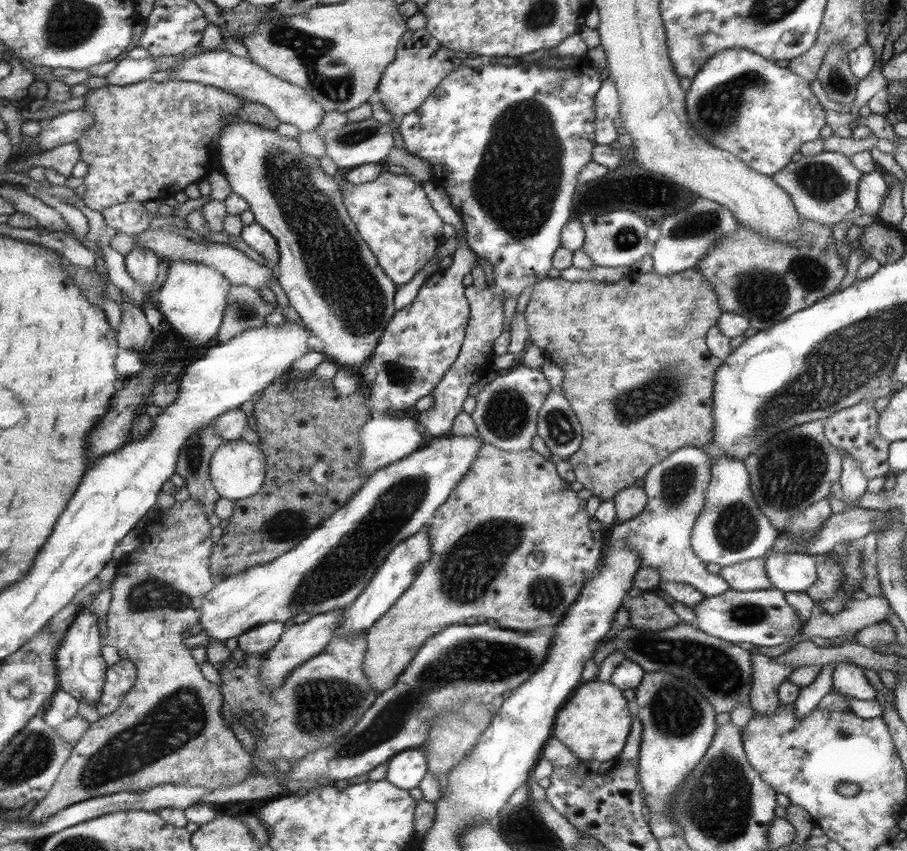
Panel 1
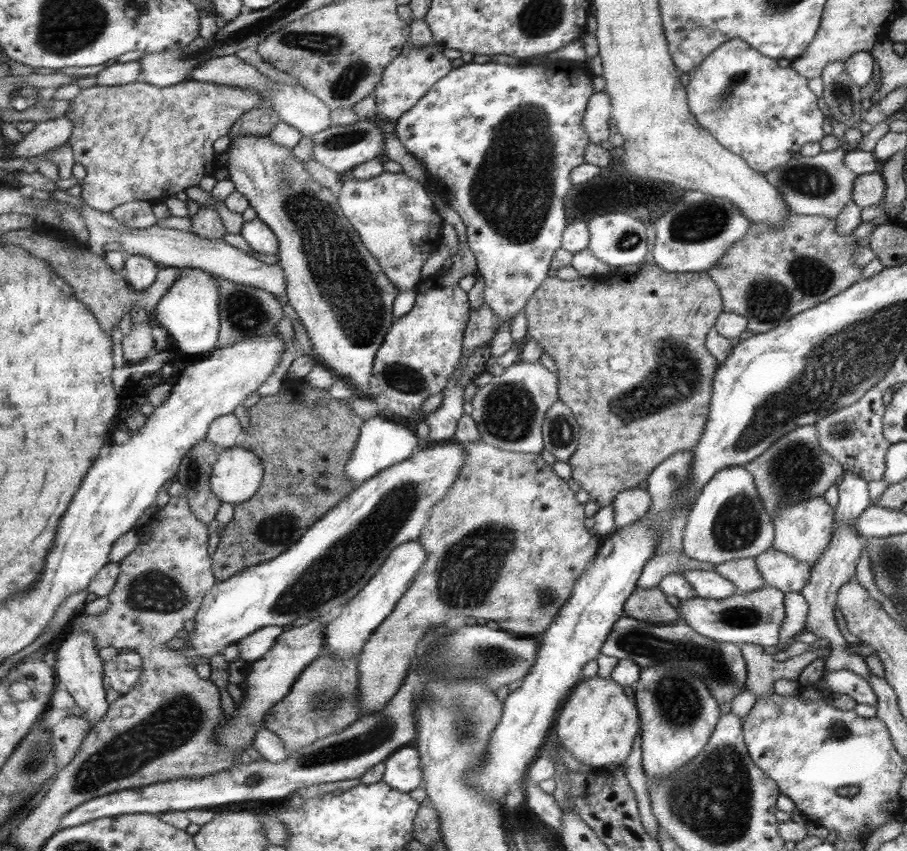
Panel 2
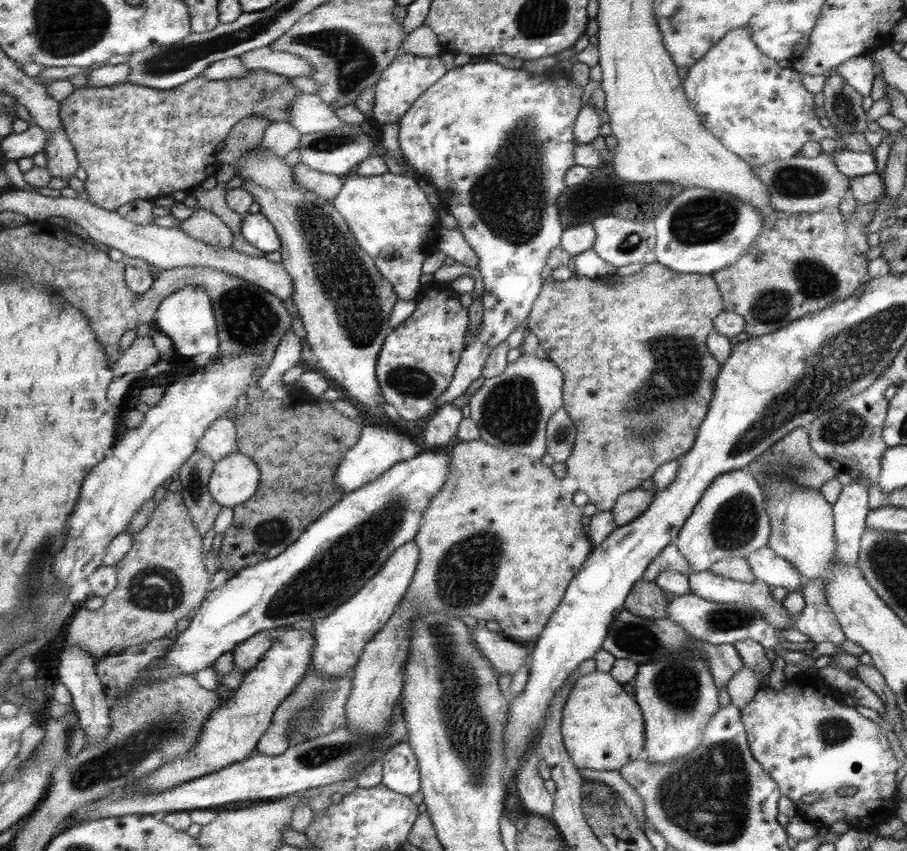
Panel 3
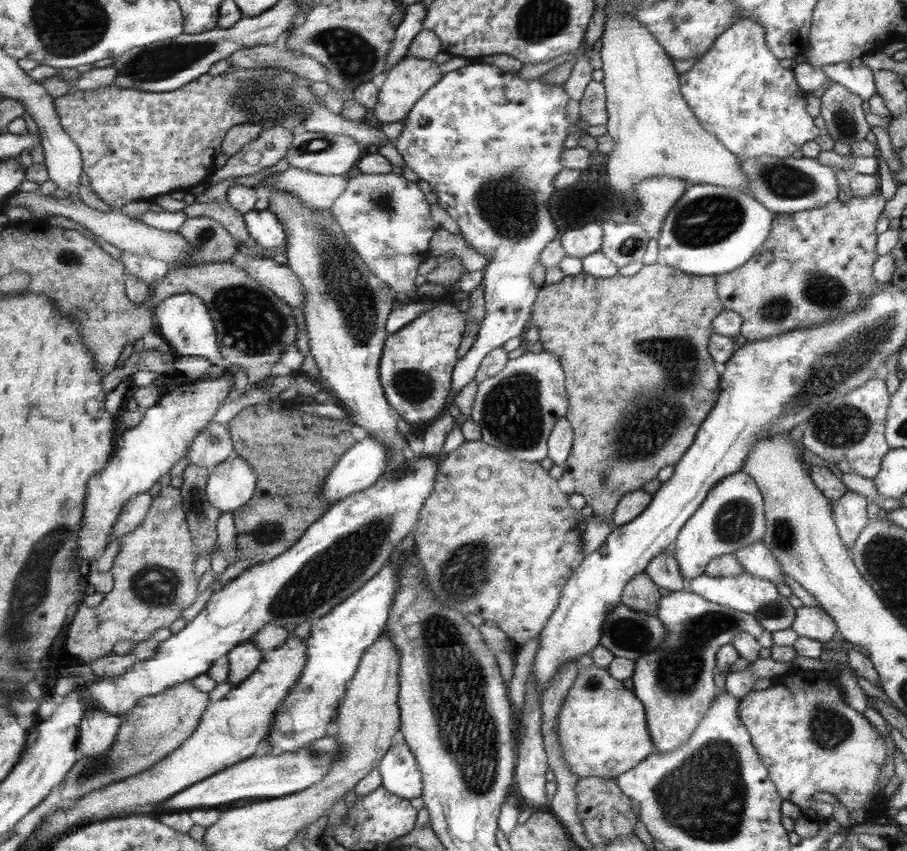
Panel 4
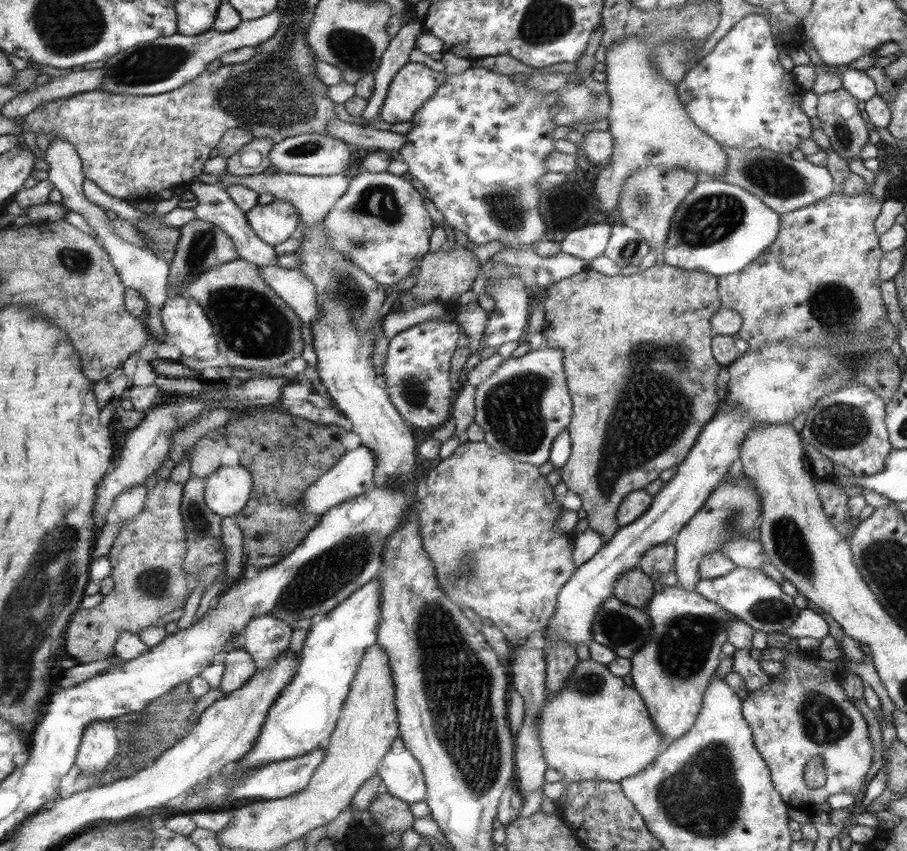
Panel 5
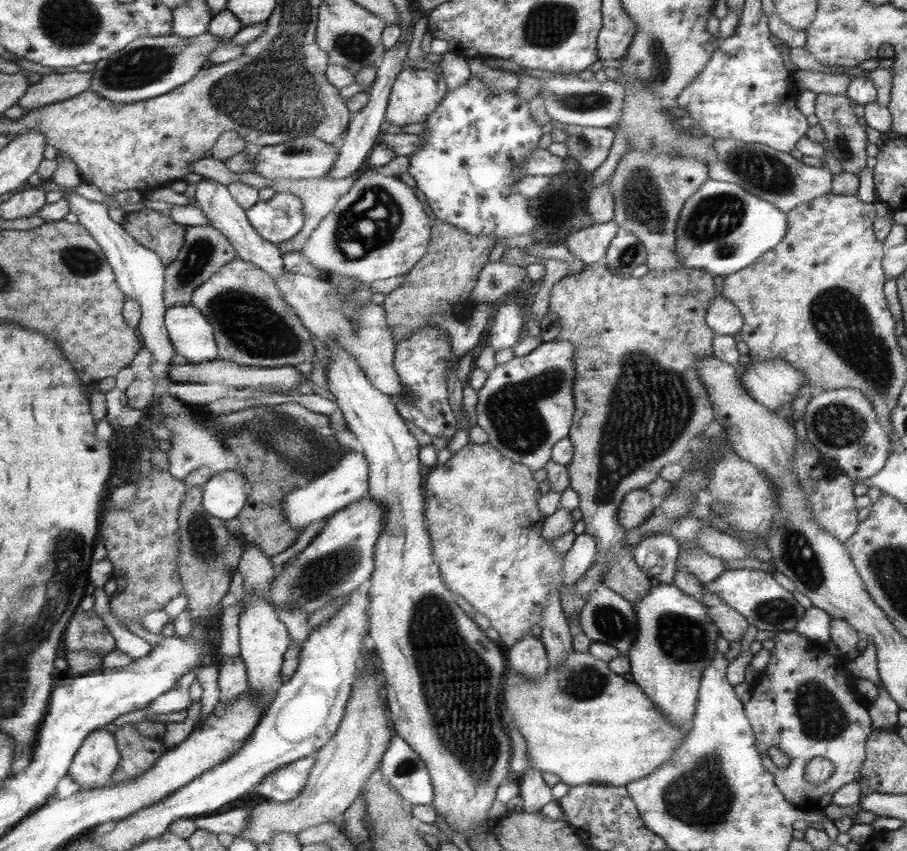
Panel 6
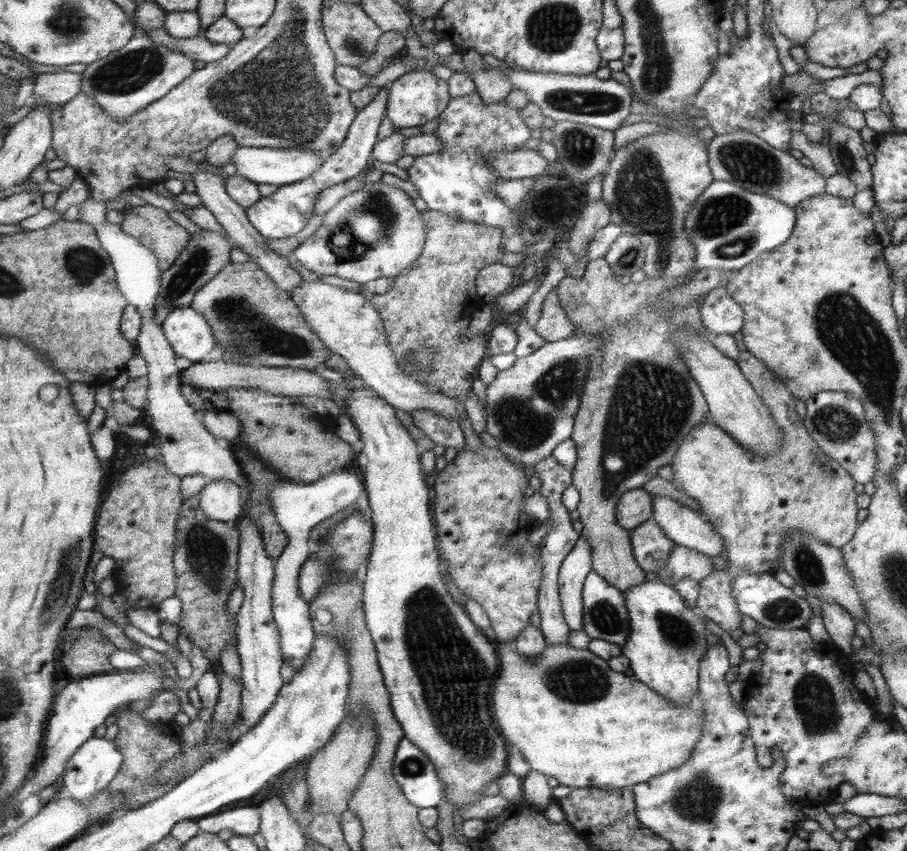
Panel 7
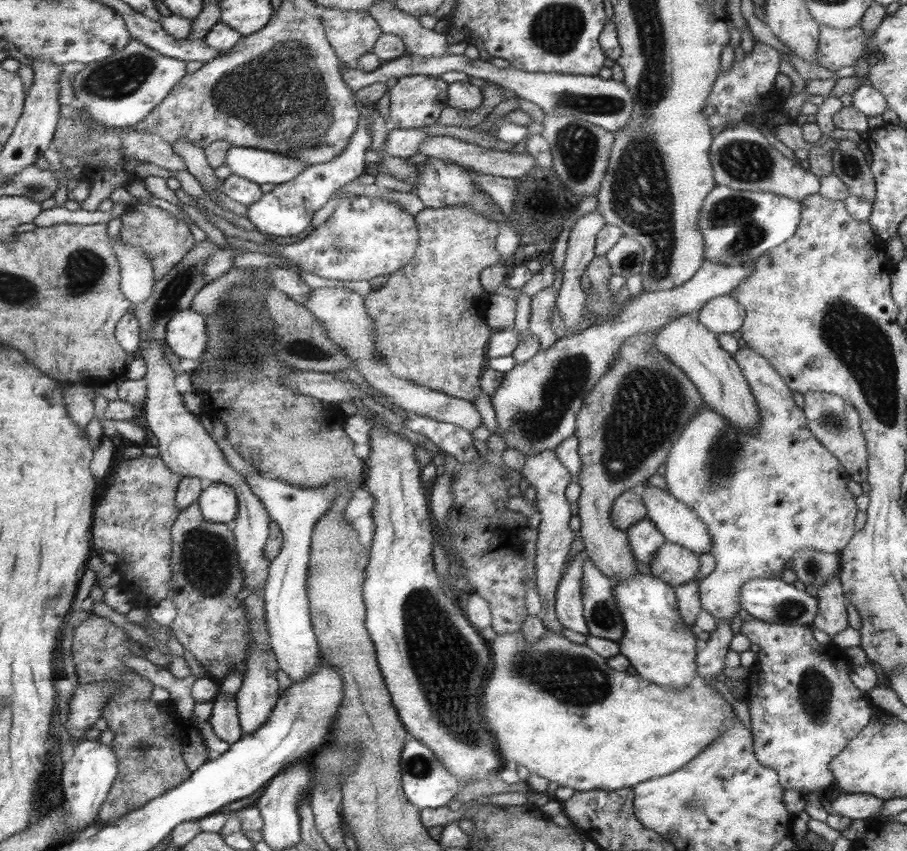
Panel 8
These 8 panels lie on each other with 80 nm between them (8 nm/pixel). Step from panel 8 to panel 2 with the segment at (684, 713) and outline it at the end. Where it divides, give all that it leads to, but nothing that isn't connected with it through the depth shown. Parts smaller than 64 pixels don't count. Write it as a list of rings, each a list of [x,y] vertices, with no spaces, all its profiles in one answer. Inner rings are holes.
[[[597,675],[585,678],[572,688],[571,696],[560,708],[554,733],[564,750],[579,763],[600,769],[612,765],[615,770],[627,756],[640,725],[635,707],[613,679]]]

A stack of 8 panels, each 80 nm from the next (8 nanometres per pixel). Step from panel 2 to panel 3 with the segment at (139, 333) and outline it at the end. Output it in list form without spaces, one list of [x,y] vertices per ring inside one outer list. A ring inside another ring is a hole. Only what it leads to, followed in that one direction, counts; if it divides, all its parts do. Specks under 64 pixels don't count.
[[[149,335],[136,337],[131,346],[113,367],[114,374],[120,375],[128,372],[143,372],[155,365],[160,359],[159,350]]]

